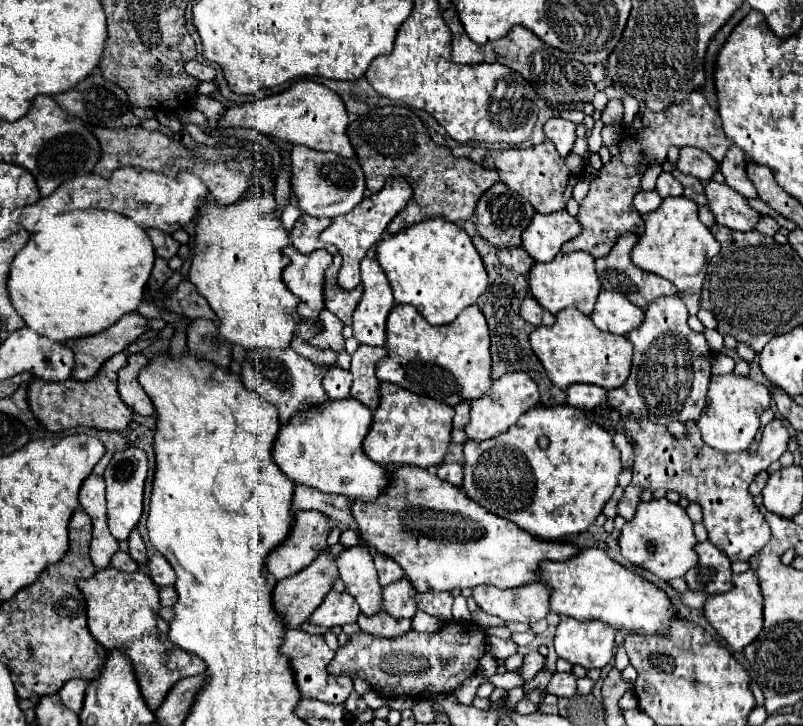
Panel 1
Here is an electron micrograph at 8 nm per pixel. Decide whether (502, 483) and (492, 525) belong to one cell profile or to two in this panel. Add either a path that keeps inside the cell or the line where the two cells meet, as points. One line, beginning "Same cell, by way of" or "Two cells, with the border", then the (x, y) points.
Two cells, with the border (461, 488), (468, 498), (481, 504), (492, 514), (510, 520), (511, 523), (516, 524), (516, 526), (528, 532), (534, 538), (545, 540)

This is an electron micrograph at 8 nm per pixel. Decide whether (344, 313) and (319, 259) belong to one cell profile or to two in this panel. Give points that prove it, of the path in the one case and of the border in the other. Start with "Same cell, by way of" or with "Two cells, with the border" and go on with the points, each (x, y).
Two cells, with the border (325, 308), (323, 303), (323, 285), (325, 271), (329, 269), (330, 264), (332, 264)

